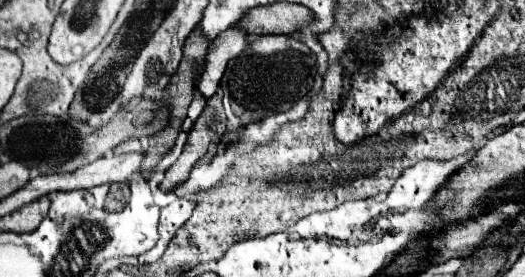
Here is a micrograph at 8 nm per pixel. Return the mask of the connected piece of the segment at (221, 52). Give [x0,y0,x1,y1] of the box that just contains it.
[195,27,247,99]

